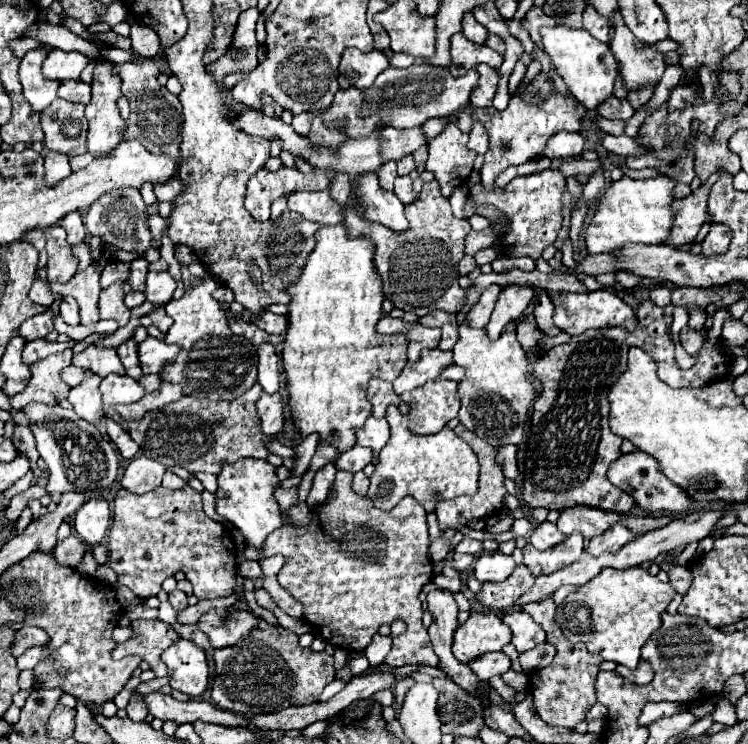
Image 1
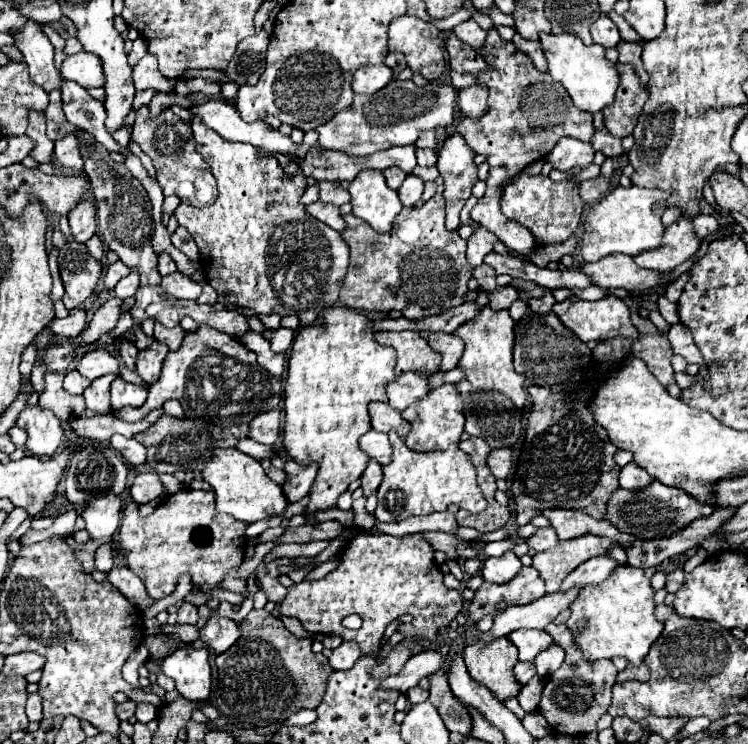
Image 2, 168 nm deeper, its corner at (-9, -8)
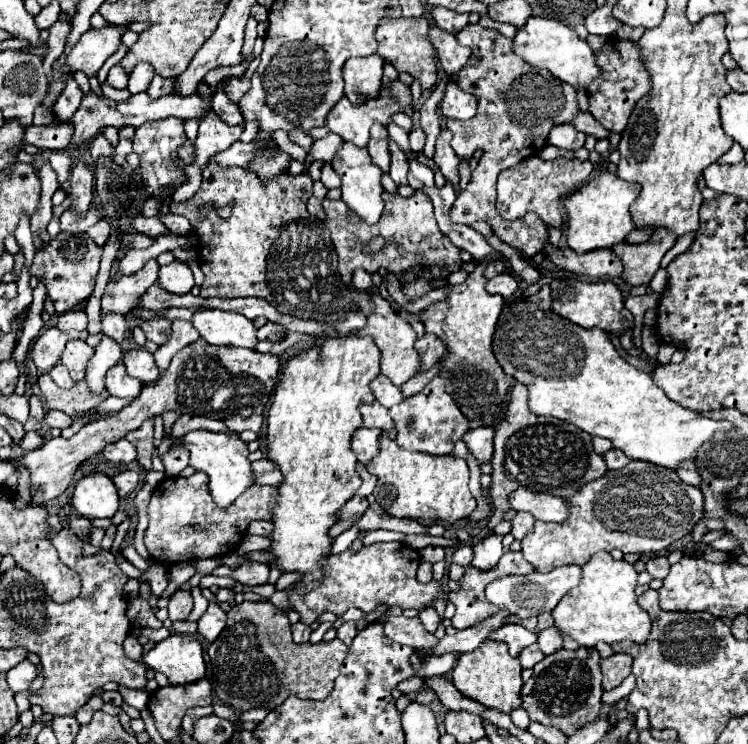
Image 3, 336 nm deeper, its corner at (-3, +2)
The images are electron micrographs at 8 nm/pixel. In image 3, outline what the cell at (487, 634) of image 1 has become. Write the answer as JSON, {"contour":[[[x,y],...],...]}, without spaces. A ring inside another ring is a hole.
{"contour":[[[486,640],[476,650],[466,652],[458,658],[458,662],[452,670],[452,682],[458,688],[458,692],[464,694],[466,698],[472,698],[486,708],[496,708],[500,712],[510,714],[514,708],[522,706],[520,670],[522,670],[522,666],[520,666],[518,658],[512,658],[508,654],[508,646],[504,646],[502,642]]]}

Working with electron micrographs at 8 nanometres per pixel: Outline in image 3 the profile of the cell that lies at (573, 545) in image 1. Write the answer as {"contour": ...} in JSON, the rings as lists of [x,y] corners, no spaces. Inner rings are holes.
{"contour":[[[630,460],[620,470],[608,470],[602,478],[588,482],[582,486],[572,498],[564,500],[570,516],[564,522],[534,522],[534,528],[522,538],[522,554],[528,562],[536,566],[538,572],[548,572],[564,564],[584,566],[588,558],[600,550],[612,552],[614,548],[622,552],[636,552],[636,554],[658,554],[660,550],[670,548],[676,540],[688,536],[696,522],[704,518],[704,496],[700,488],[684,484],[676,472],[670,468],[662,468],[650,462],[636,462]]]}

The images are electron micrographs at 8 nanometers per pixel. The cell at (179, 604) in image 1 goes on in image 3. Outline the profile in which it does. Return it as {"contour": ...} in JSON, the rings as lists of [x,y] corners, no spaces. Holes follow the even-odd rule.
{"contour":[[[178,588],[178,590],[170,596],[170,602],[168,602],[170,620],[186,620],[188,614],[190,614],[190,610],[192,610],[192,596],[190,596],[190,590]]]}

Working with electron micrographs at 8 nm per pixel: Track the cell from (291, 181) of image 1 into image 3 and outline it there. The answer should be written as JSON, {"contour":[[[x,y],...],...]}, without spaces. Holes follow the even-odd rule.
{"contour":[[[326,164],[326,166],[322,168],[322,182],[324,182],[324,186],[326,186],[328,190],[340,186],[340,178],[338,178],[338,174],[334,172],[334,168],[332,168],[330,164]]]}

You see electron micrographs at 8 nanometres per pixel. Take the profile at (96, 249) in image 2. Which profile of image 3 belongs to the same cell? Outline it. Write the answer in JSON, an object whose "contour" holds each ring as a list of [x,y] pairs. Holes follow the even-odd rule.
{"contour":[[[102,218],[96,226],[92,226],[92,228],[88,230],[88,234],[90,234],[90,238],[92,238],[98,246],[104,246],[104,242],[106,242],[108,236],[110,236],[110,222],[108,222],[106,218]]]}

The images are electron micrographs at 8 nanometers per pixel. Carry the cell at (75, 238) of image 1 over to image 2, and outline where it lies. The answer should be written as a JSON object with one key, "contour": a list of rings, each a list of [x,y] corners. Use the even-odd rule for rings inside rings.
{"contour":[[[90,202],[78,204],[74,212],[70,212],[70,228],[76,242],[86,242],[96,234],[96,220],[94,220],[94,206]]]}

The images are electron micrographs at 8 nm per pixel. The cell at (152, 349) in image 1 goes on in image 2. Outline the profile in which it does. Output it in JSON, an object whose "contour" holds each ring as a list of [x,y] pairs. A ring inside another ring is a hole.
{"contour":[[[154,340],[146,350],[140,350],[138,360],[136,360],[138,376],[144,382],[154,384],[160,378],[160,370],[162,370],[162,362],[164,362],[166,354],[168,354],[166,344],[162,344],[158,340]]]}

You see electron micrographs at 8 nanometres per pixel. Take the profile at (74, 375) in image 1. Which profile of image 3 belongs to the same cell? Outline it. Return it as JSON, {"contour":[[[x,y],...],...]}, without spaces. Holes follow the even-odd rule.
{"contour":[[[56,364],[48,374],[50,374],[50,378],[52,378],[60,388],[72,388],[72,386],[76,384],[76,382],[70,378],[66,366],[62,366],[62,364]]]}

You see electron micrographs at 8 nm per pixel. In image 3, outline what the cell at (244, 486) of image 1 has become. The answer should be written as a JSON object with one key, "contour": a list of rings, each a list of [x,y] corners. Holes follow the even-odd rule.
{"contour":[[[196,430],[184,434],[178,444],[182,444],[190,452],[190,466],[194,470],[202,470],[210,478],[210,494],[218,506],[230,506],[248,486],[252,486],[252,472],[248,460],[248,448],[238,438],[238,434],[222,434],[222,432],[206,432]]]}

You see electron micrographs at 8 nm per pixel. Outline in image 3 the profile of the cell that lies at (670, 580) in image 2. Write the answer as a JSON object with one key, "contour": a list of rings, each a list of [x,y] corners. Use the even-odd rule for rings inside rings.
{"contour":[[[658,556],[658,558],[652,558],[652,560],[646,562],[646,570],[648,570],[648,574],[652,578],[664,580],[666,574],[668,574],[668,568],[670,568],[670,564],[668,564],[668,560],[664,556]]]}

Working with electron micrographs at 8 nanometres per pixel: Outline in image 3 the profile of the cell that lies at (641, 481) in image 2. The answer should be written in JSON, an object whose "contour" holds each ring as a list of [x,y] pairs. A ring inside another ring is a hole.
{"contour":[[[616,448],[608,450],[606,454],[602,454],[602,458],[604,458],[604,462],[606,462],[608,470],[620,470],[620,468],[624,468],[624,466],[628,464],[626,454],[624,454],[624,452],[620,452],[620,450],[616,450]]]}

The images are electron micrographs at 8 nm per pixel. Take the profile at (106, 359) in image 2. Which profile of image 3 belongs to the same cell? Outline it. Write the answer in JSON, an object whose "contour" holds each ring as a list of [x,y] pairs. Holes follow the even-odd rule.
{"contour":[[[70,340],[60,356],[60,362],[68,368],[74,380],[82,380],[86,364],[92,358],[92,354],[94,354],[94,348],[88,346],[84,340]]]}

